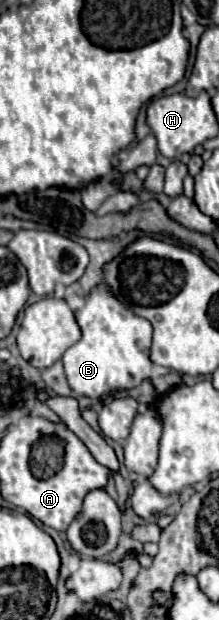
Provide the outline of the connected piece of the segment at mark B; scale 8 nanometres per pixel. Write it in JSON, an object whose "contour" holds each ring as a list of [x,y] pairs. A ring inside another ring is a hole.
{"contour":[[[107,283],[89,291],[83,309],[75,311],[75,319],[83,337],[63,355],[65,375],[75,395],[101,399],[113,391],[139,387],[145,379],[149,379],[153,367],[149,359],[153,327],[147,319],[129,311],[129,307],[113,295]]]}

